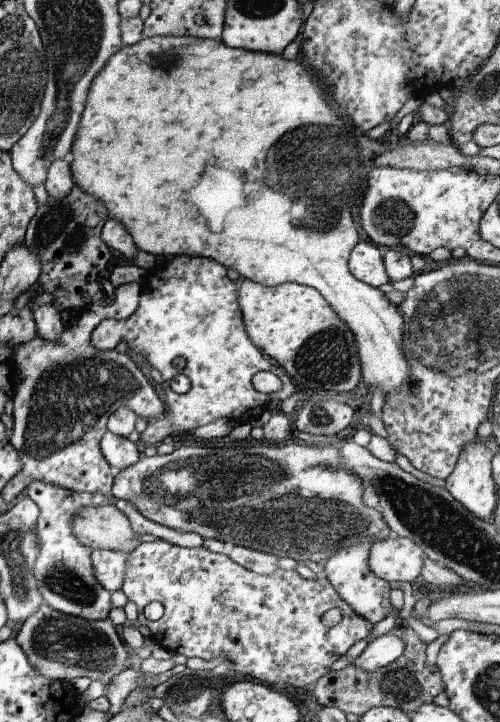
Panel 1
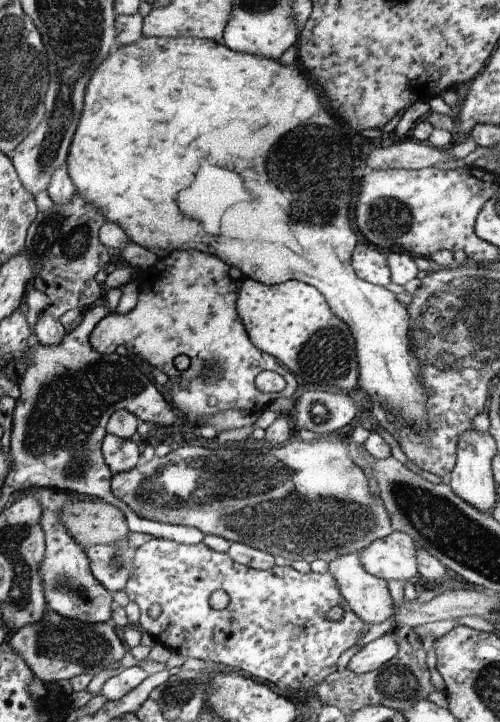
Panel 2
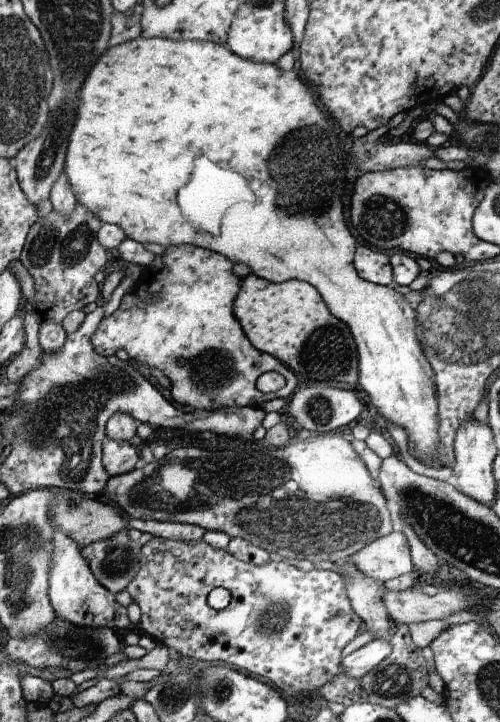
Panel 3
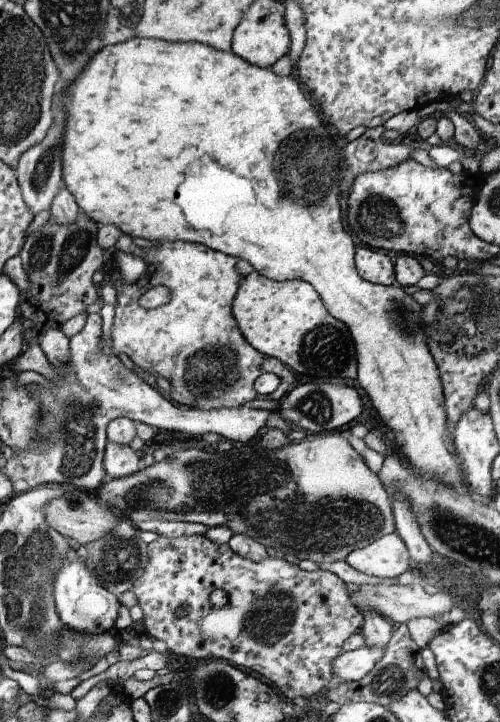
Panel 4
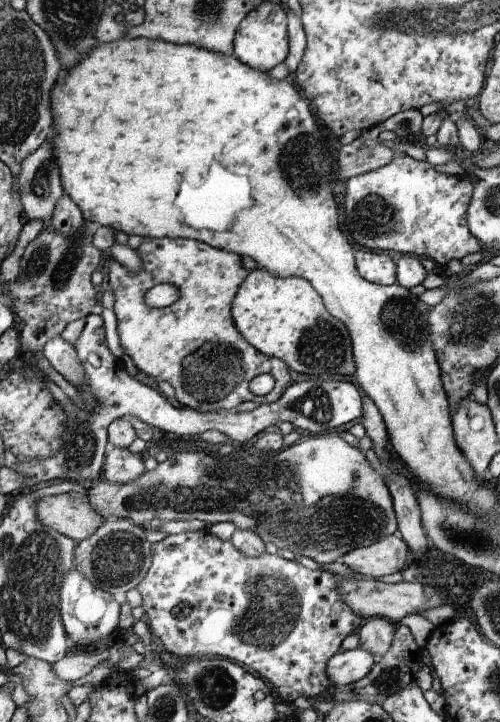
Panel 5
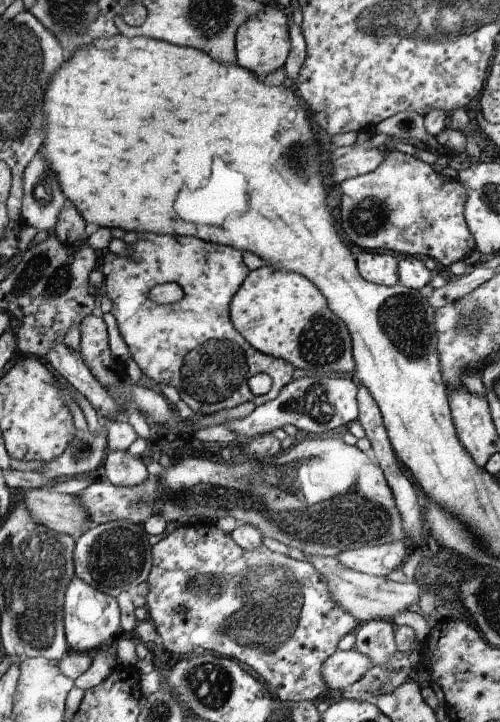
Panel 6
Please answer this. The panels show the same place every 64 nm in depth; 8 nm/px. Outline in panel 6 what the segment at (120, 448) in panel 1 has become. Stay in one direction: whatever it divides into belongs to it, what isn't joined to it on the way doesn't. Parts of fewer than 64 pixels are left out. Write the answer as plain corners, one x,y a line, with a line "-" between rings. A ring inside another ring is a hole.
107,449
106,459
102,465
107,480
119,487
138,486
150,476
141,459
126,451
114,452

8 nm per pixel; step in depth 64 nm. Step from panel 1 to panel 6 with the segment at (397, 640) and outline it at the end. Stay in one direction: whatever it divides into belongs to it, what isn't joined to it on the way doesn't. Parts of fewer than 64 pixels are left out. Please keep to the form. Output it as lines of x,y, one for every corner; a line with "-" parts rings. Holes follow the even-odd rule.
354,649
337,650
324,662
321,676
327,688
344,690
358,683
371,667
371,660
364,653

